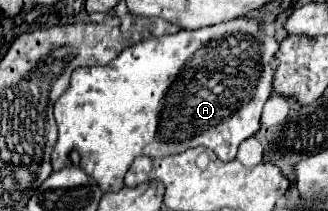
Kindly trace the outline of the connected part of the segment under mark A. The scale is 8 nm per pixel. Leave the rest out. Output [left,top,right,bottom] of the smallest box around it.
[52,18,278,192]

